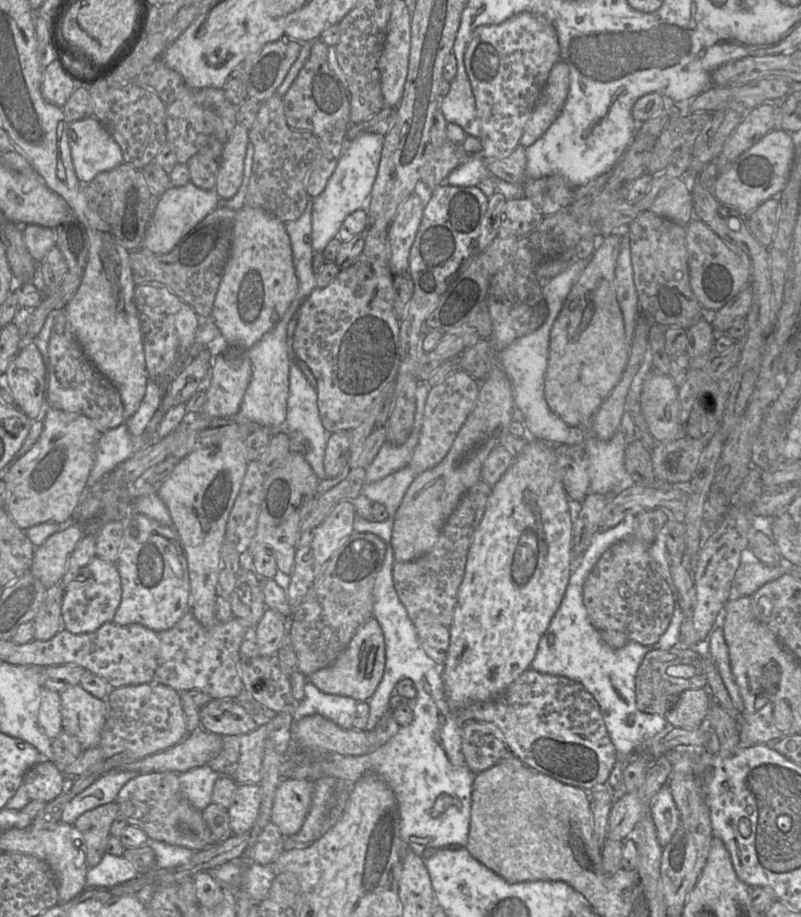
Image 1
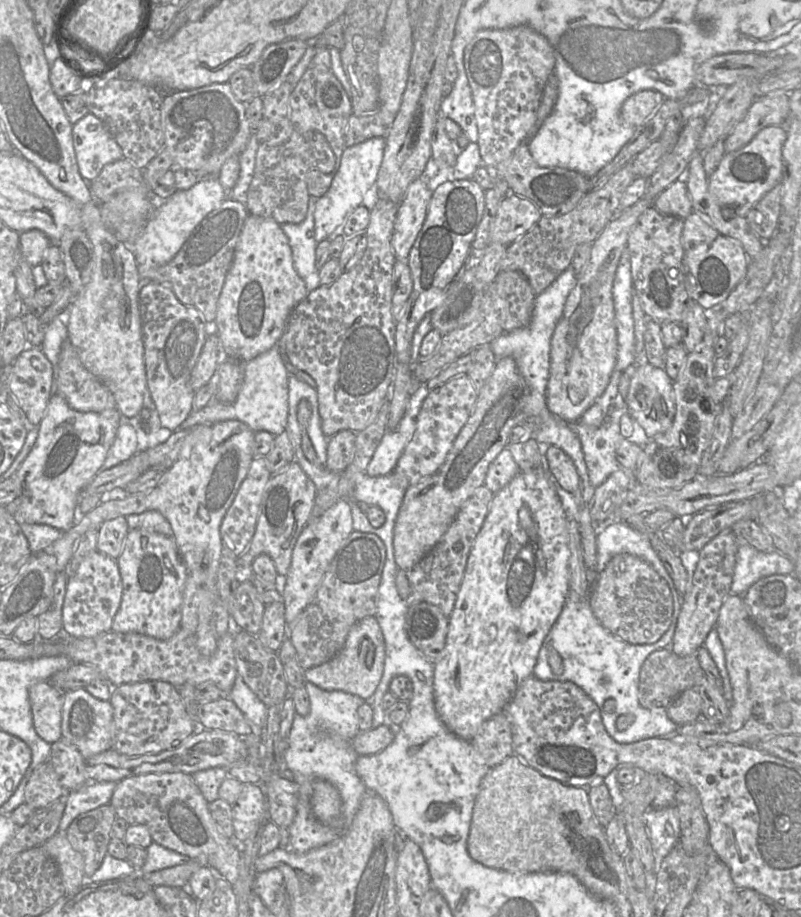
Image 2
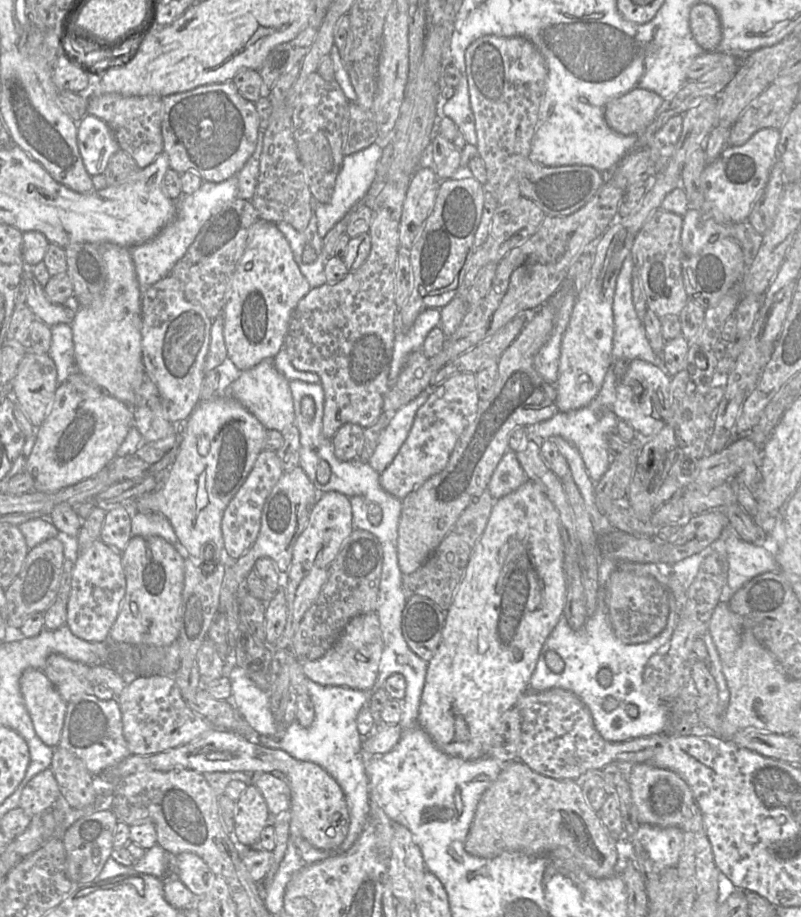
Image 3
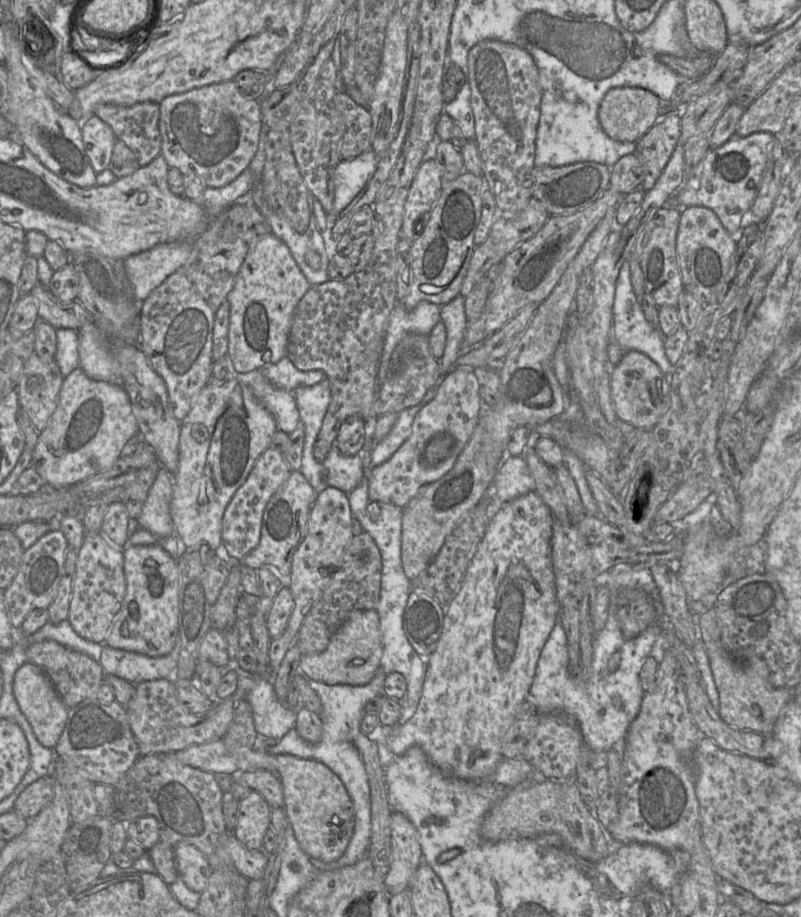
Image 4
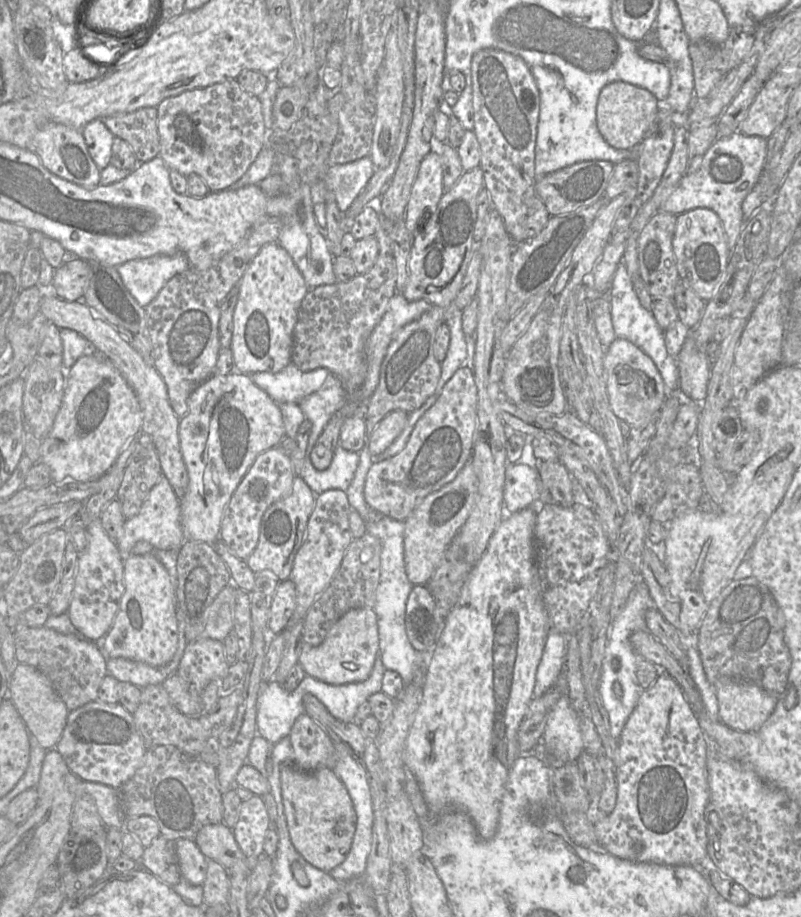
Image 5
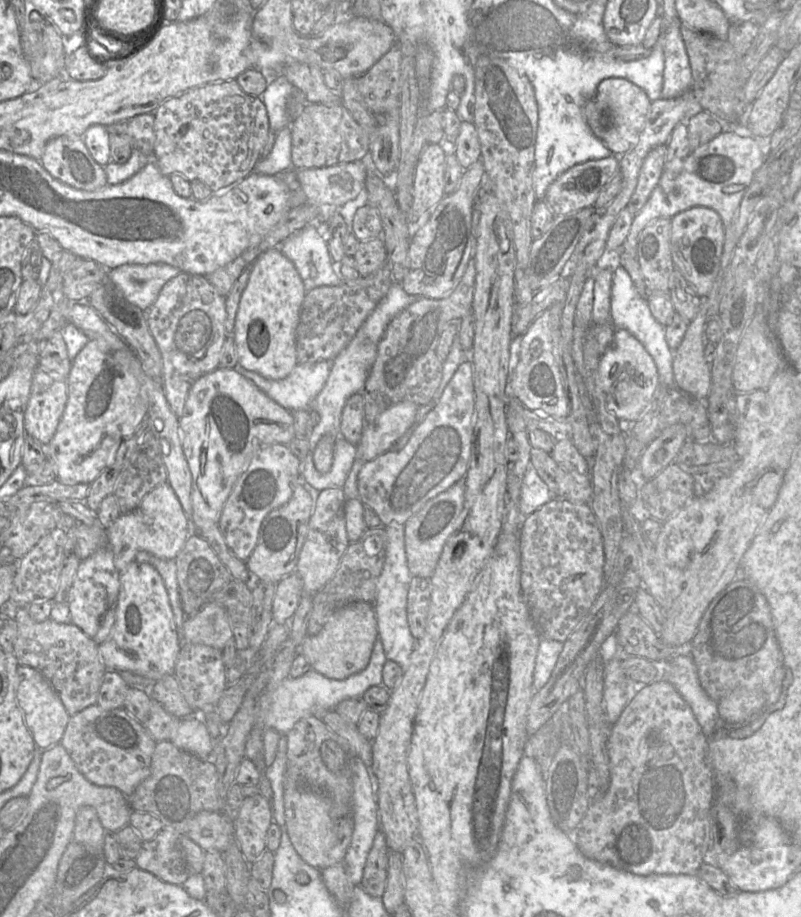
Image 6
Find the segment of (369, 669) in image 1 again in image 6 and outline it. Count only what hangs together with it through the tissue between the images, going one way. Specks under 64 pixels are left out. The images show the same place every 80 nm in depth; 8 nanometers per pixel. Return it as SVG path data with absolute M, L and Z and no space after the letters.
M350 603L336 610L316 635L306 635L299 647L311 668L327 678L343 680L366 668L378 638L373 604Z

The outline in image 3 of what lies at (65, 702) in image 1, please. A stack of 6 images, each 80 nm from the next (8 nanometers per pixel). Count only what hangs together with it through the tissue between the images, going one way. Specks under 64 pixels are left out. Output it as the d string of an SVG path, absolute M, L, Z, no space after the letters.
M92 693L74 696L67 703L58 745L79 757L96 778L128 757L131 753L123 734L122 714L117 699L101 700Z

